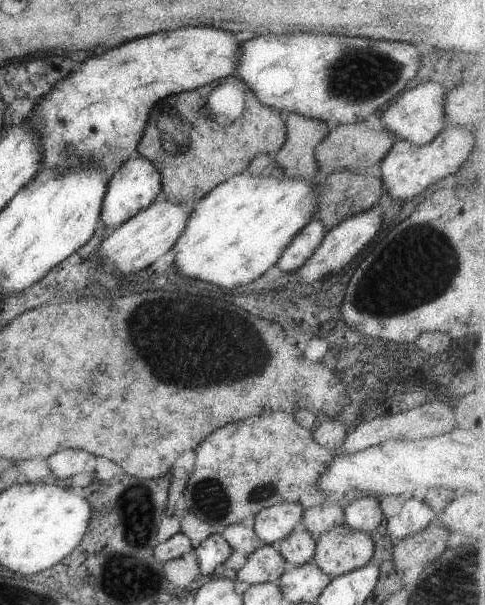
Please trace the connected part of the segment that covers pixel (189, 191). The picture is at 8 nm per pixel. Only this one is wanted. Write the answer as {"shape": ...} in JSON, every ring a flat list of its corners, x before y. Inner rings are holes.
{"shape":[[236,74,214,80,193,90,169,95,153,105,146,119,136,151,143,158,150,160,160,172,160,197,175,205,190,205,199,201,213,187,246,171,255,158,277,153,286,139,286,124,283,123,280,112,263,106],[227,81,233,81,237,89,245,93,245,107,239,119,235,119,233,125,229,125,229,131,225,135,225,127,212,124,212,117,201,107,207,101,209,91]]}

